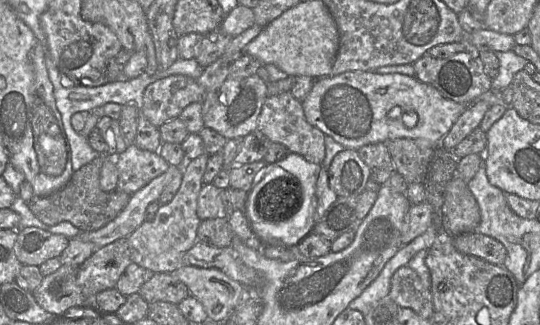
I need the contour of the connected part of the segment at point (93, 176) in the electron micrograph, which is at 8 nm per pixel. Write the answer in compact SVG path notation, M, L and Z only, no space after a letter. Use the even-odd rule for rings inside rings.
M97 155L91 162L73 172L68 183L60 190L47 196L36 196L27 202L31 212L44 224L54 226L69 222L81 232L90 232L102 228L115 219L127 206L129 194L118 189L105 192L100 188L100 172L106 156Z

